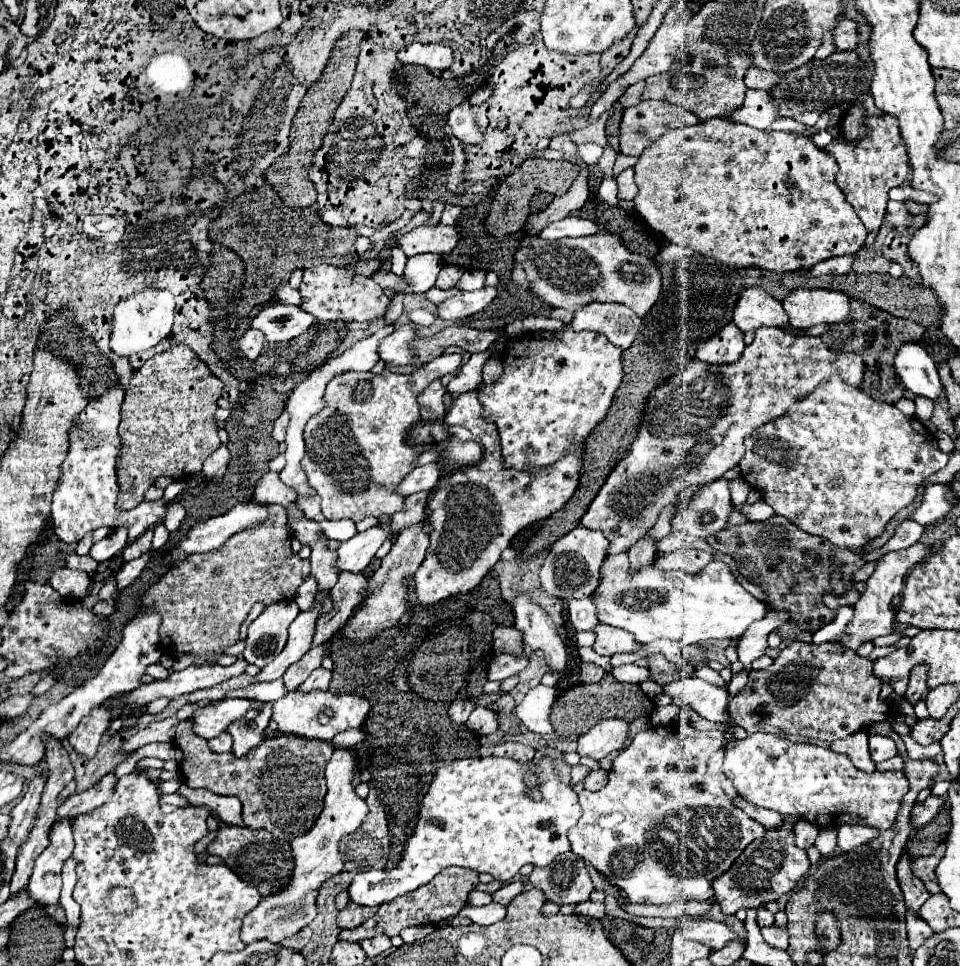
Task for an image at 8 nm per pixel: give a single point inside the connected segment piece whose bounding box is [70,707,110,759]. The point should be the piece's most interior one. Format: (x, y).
(86, 738)

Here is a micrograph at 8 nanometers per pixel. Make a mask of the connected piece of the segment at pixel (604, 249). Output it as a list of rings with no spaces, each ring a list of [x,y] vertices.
[[[612,233],[554,241],[532,235],[530,247],[520,247],[514,257],[526,271],[530,291],[550,307],[562,307],[566,311],[576,309],[576,305],[586,305],[588,301],[602,301],[624,303],[632,307],[636,315],[644,317],[662,289],[662,277],[656,263],[628,251]]]

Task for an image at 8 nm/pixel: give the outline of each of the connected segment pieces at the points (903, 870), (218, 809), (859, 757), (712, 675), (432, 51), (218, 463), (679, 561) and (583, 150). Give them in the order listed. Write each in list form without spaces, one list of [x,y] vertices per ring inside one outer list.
[[[902,853],[900,861],[898,861],[898,881],[900,881],[900,887],[904,891],[904,899],[906,899],[906,907],[918,915],[920,907],[926,903],[926,899],[930,897],[930,893],[926,891],[924,883],[920,879],[916,879],[910,871],[910,857],[906,853]]]
[[[216,795],[216,805],[206,805],[206,809],[212,815],[218,815],[218,819],[226,825],[244,825],[242,823],[242,805],[236,797],[224,797]]]
[[[866,731],[854,733],[852,737],[846,737],[846,739],[840,739],[840,741],[834,741],[830,747],[836,753],[848,755],[858,769],[868,771],[868,773],[876,771],[876,763],[872,761],[870,751],[868,751],[868,733]]]
[[[702,665],[700,669],[696,669],[696,677],[704,679],[704,681],[708,681],[708,683],[716,685],[716,687],[726,687],[726,685],[728,685],[728,683],[720,677],[720,673],[716,673],[714,669],[710,669],[708,665]]]
[[[410,43],[400,53],[398,59],[402,63],[414,63],[430,69],[434,75],[440,75],[454,63],[452,49],[446,45],[422,45],[422,43]]]
[[[220,445],[220,447],[204,461],[202,473],[204,473],[210,481],[220,481],[220,479],[224,477],[224,473],[226,473],[228,461],[230,461],[228,447],[226,447],[226,445]]]
[[[678,549],[674,553],[662,555],[654,559],[654,565],[662,571],[672,571],[672,569],[682,569],[686,573],[698,573],[708,561],[712,561],[714,557],[706,551],[698,551],[698,549]]]
[[[594,143],[580,145],[580,147],[578,147],[578,155],[582,157],[582,161],[584,161],[586,165],[594,165],[594,163],[602,157],[602,147],[600,147],[600,145],[594,145]]]

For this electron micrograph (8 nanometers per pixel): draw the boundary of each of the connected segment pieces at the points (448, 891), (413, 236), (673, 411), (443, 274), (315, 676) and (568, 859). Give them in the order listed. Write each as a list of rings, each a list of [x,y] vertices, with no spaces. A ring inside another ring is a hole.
[[[452,867],[452,869],[444,869],[444,873],[438,873],[428,885],[422,885],[420,889],[406,893],[404,897],[398,897],[396,901],[388,901],[384,905],[380,905],[380,909],[376,911],[374,917],[370,917],[366,923],[362,923],[356,929],[340,929],[338,939],[340,941],[348,941],[348,943],[360,943],[368,937],[374,935],[400,935],[402,929],[412,927],[412,925],[436,925],[436,921],[454,917],[466,903],[468,893],[478,885],[478,873],[472,869],[464,869],[464,867]]]
[[[428,225],[428,227],[416,227],[410,233],[402,235],[398,239],[398,245],[406,253],[406,257],[418,255],[418,253],[450,253],[460,239],[460,233],[454,225]]]
[[[780,327],[758,329],[754,341],[746,345],[742,357],[736,363],[710,365],[696,357],[684,359],[680,367],[674,369],[670,379],[652,389],[640,413],[638,437],[634,439],[628,455],[616,463],[580,523],[588,529],[600,529],[606,535],[610,541],[608,553],[628,551],[640,537],[644,537],[644,533],[656,525],[660,511],[672,505],[676,501],[676,495],[680,495],[690,485],[712,483],[720,479],[728,469],[736,467],[744,457],[744,437],[748,437],[754,429],[768,423],[770,419],[784,417],[794,403],[808,397],[832,375],[838,375],[852,387],[860,387],[864,373],[866,363],[862,361],[860,353],[834,351],[820,337],[788,333]]]
[[[444,265],[440,269],[438,279],[436,279],[436,287],[438,289],[452,289],[462,277],[464,271],[462,267],[456,267],[456,265]]]
[[[318,667],[302,685],[300,685],[300,691],[312,691],[312,689],[328,689],[330,685],[330,677],[332,677],[332,671],[324,669],[324,667]]]
[[[572,851],[556,857],[548,867],[534,867],[528,881],[544,893],[546,901],[558,905],[584,903],[594,891],[584,859],[576,857]]]

